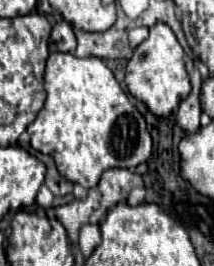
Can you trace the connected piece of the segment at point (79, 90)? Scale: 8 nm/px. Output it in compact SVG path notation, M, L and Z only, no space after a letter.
M50 53L46 61L44 87L48 93L46 103L26 131L30 135L30 145L40 153L50 155L56 161L58 173L62 177L90 189L98 185L100 175L106 169L114 169L114 167L134 169L136 165L148 161L152 153L152 137L146 129L144 117L132 107L130 99L124 95L112 71L104 65L102 59L98 57L80 59L72 53Z

